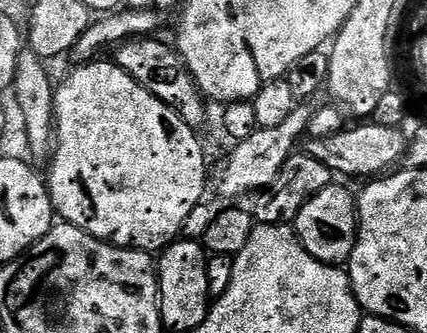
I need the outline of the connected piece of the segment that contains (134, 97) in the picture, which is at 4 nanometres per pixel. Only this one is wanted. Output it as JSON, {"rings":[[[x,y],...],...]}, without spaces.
{"rings":[[[98,58],[93,62],[82,62],[74,68],[62,80],[62,85],[57,85],[54,93],[54,127],[56,129],[56,143],[49,157],[50,176],[48,175],[48,187],[50,189],[50,201],[54,204],[55,213],[65,223],[84,230],[89,236],[95,236],[97,240],[104,240],[107,244],[117,244],[120,248],[136,248],[139,250],[162,250],[167,247],[181,233],[184,226],[184,218],[192,214],[192,206],[203,203],[208,186],[208,172],[206,176],[206,156],[202,153],[202,144],[198,136],[193,132],[187,121],[180,119],[173,108],[170,108],[160,98],[156,98],[140,82],[136,82],[128,73],[116,63],[106,58]]]}

